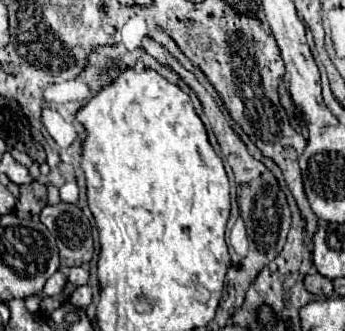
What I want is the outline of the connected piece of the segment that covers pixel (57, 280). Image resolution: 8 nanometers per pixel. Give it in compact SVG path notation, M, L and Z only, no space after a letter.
M57 272L53 278L47 280L47 284L45 284L41 296L53 296L53 294L59 294L59 292L63 290L63 284L65 284L65 278Z

